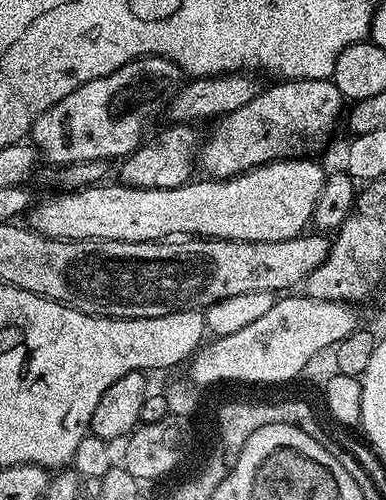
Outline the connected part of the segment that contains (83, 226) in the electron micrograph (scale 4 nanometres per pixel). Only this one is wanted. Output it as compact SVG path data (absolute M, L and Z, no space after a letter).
M294 157L276 163L264 163L231 179L206 178L205 183L190 181L175 189L139 189L127 187L119 181L105 181L91 187L65 189L57 193L61 195L53 195L42 203L40 200L28 212L28 226L52 239L106 239L124 243L152 243L170 237L238 239L244 243L283 241L295 238L310 226L326 174L326 168L312 163L309 157Z

